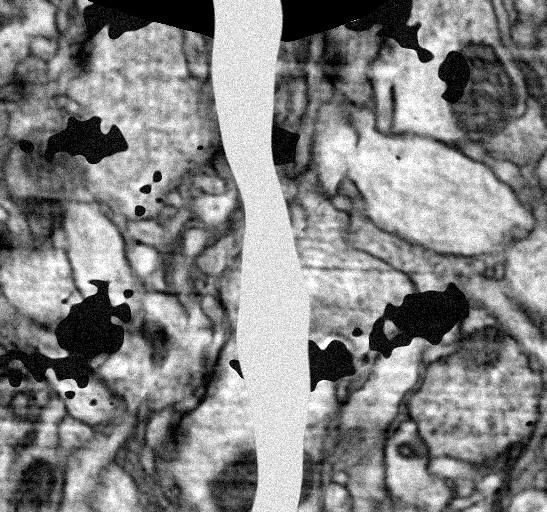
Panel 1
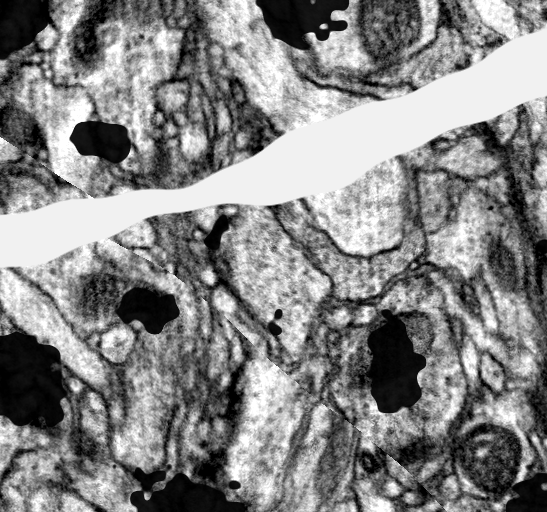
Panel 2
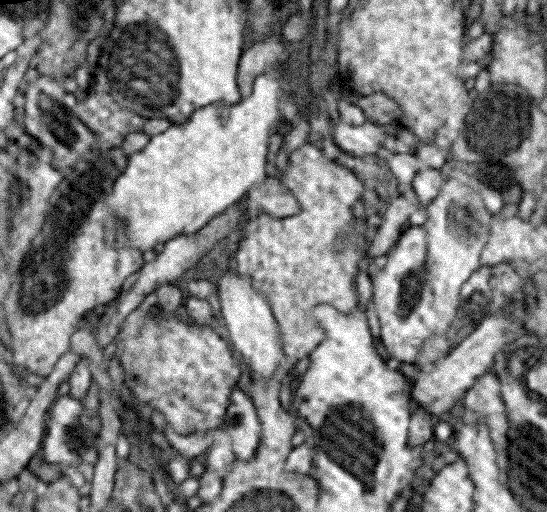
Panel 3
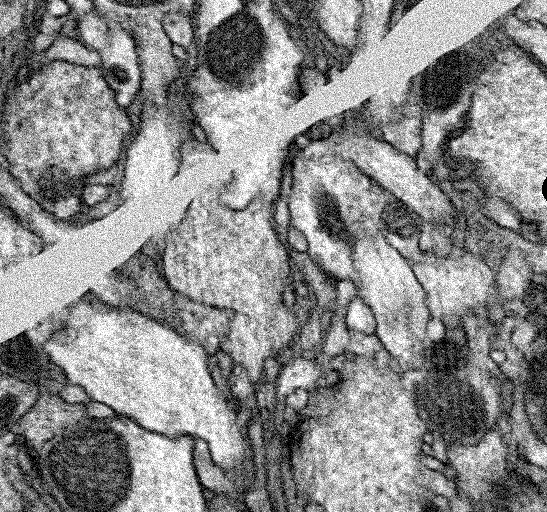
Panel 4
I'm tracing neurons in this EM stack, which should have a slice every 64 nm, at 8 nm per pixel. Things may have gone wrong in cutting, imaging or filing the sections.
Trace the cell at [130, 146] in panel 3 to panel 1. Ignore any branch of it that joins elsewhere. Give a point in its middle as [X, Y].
[507, 172]

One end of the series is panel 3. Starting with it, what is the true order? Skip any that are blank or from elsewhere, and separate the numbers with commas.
3, 4, 1, 2

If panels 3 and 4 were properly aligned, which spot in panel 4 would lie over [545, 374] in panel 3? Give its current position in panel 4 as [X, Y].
[468, 153]

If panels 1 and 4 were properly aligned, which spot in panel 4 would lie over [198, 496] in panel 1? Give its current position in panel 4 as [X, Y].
[271, 31]

